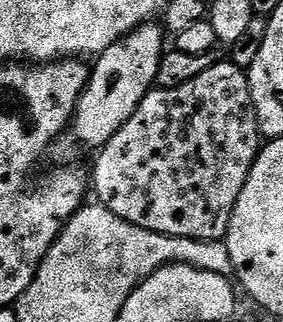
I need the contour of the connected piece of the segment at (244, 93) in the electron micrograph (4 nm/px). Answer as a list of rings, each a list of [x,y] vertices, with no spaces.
[[[218,60],[207,71],[203,71],[203,75],[191,79],[191,83],[183,83],[179,87],[170,89],[154,87],[149,90],[143,103],[139,103],[135,115],[131,115],[131,119],[127,119],[127,123],[123,123],[123,127],[119,127],[119,131],[114,137],[96,154],[97,162],[93,165],[93,173],[91,169],[91,189],[94,194],[97,192],[96,200],[104,205],[107,211],[111,211],[119,219],[140,229],[162,233],[168,237],[186,237],[196,241],[224,241],[226,235],[229,234],[231,215],[235,203],[243,191],[243,183],[247,183],[247,175],[262,148],[263,138],[257,122],[257,112],[251,95],[248,72],[239,68],[238,65],[234,65],[232,60]]]

